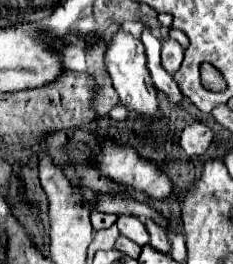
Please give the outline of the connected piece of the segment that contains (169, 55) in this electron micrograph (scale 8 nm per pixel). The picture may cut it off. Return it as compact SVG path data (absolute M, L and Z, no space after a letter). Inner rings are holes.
M163 39L163 49L161 49L161 59L163 59L163 67L167 73L175 73L183 61L183 47L173 41L173 39Z

